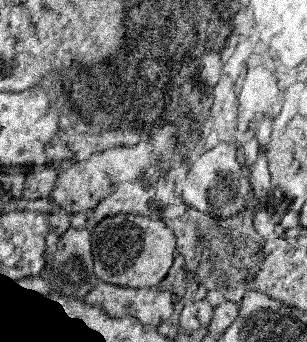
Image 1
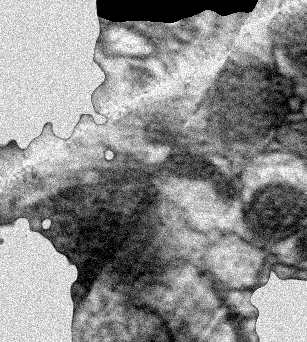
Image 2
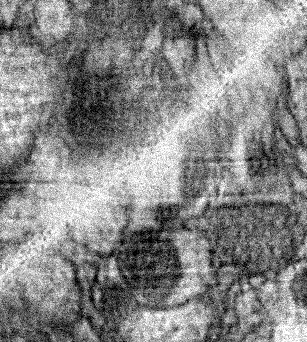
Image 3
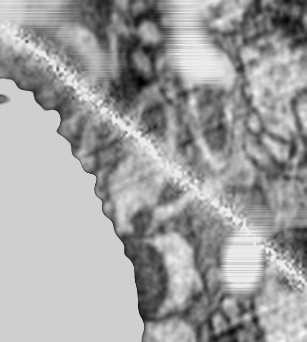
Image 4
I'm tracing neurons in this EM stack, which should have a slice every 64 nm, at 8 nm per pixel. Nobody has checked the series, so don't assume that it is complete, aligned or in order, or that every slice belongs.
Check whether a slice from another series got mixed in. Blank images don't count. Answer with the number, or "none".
none

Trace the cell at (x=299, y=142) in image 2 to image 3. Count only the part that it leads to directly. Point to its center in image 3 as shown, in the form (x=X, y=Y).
(x=217, y=299)

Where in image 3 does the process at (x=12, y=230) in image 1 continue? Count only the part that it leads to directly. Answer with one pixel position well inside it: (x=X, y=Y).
(x=51, y=292)

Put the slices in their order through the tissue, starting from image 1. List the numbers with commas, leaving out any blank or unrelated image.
1, 2, 3, 4

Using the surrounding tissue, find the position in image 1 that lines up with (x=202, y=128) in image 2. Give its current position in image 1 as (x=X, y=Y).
(x=188, y=191)

